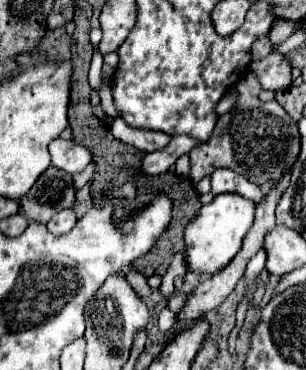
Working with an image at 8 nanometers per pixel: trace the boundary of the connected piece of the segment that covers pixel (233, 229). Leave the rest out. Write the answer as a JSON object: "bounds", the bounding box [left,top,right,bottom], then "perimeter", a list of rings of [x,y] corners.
{"bounds":[185,194,255,274],"perimeter":[[[217,194],[199,210],[195,220],[185,228],[185,260],[195,274],[215,274],[225,268],[241,250],[241,242],[255,218],[255,202],[241,194]]]}

